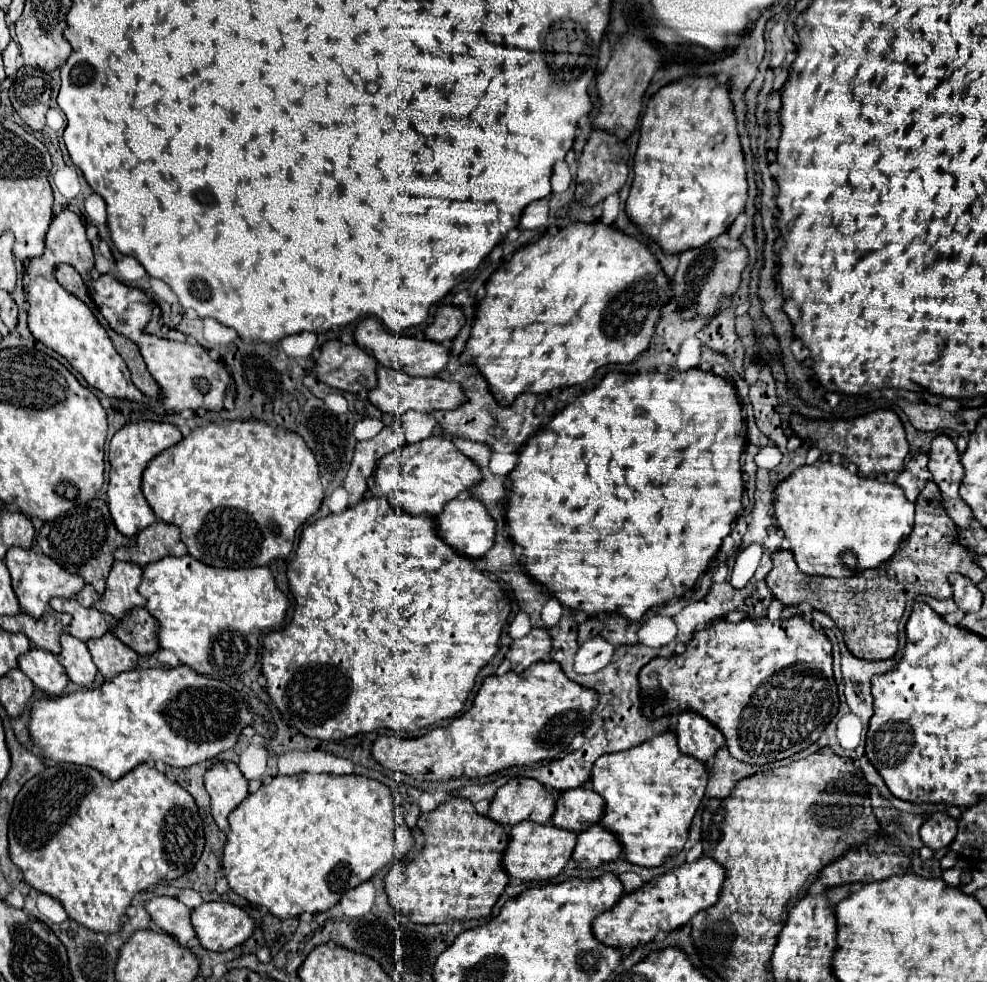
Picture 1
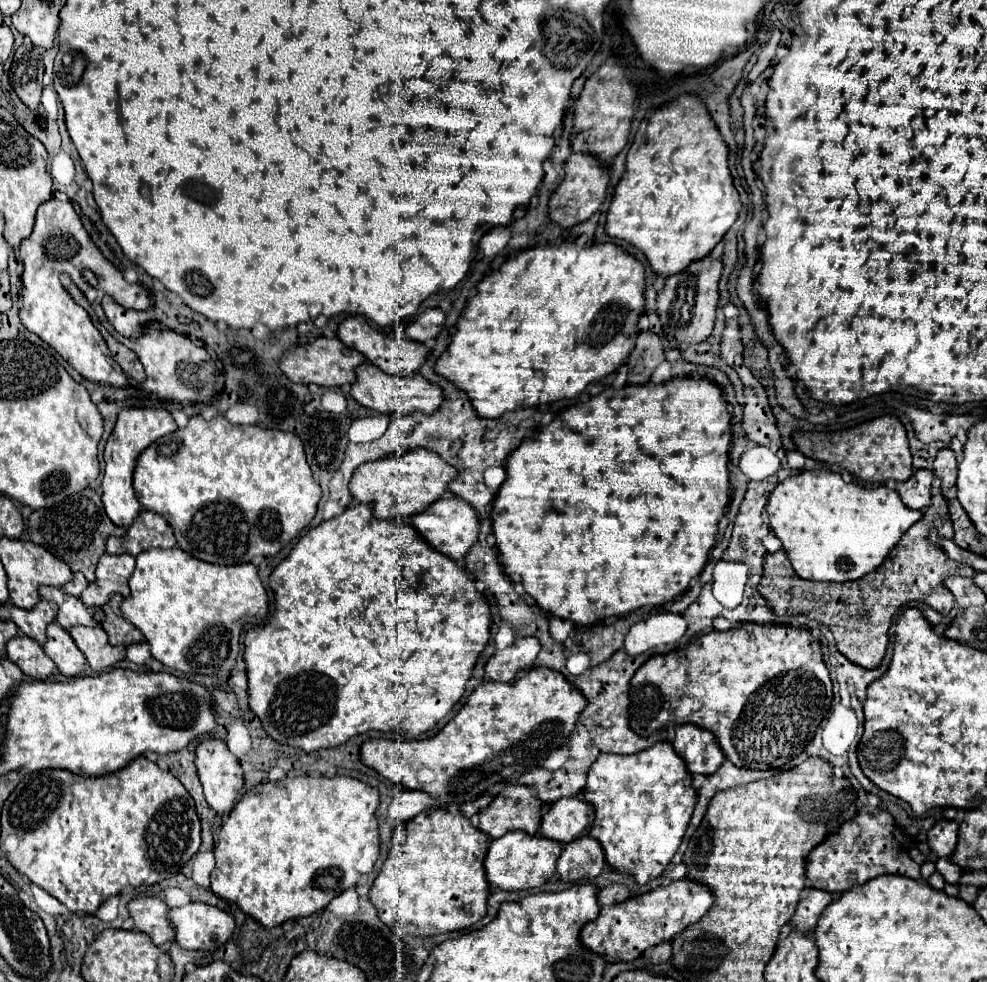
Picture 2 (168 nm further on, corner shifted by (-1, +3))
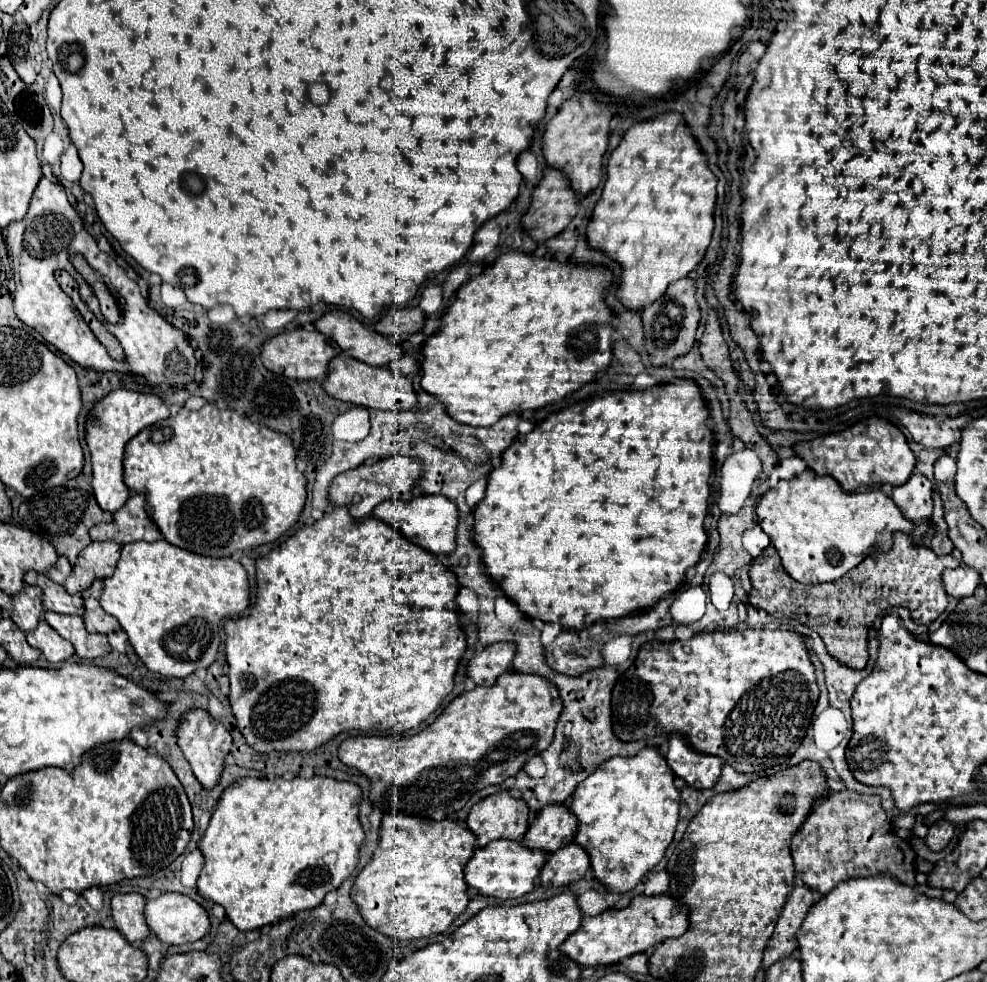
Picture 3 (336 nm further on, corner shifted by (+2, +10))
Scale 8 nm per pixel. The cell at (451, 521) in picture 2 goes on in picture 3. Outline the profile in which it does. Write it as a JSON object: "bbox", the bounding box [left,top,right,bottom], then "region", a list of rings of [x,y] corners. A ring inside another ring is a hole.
{"bbox":[374,495,458,555],"region":[[[420,495],[410,501],[384,501],[374,509],[374,515],[378,519],[388,521],[394,525],[404,537],[408,537],[412,543],[428,549],[436,555],[448,555],[456,549],[456,529],[458,529],[458,507],[448,497],[442,495]]]}

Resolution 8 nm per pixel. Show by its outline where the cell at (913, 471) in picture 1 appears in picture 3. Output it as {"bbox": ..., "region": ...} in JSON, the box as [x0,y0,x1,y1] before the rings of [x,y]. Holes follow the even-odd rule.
{"bbox":[892,473,932,543],"region":[[[912,473],[904,485],[894,487],[892,501],[910,521],[914,521],[916,529],[912,539],[922,543],[922,535],[928,529],[926,521],[932,515],[932,483],[922,473]]]}

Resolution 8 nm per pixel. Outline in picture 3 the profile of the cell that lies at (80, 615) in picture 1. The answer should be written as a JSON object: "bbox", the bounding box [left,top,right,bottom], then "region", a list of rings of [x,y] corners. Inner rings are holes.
{"bbox":[34,573,82,615],"region":[[[36,573],[34,575],[36,581],[34,585],[38,585],[42,591],[44,591],[44,607],[48,611],[54,611],[54,613],[64,613],[64,615],[82,615],[82,607],[78,607],[72,599],[72,595],[66,593],[66,589],[58,583],[54,583],[48,575],[44,573]]]}

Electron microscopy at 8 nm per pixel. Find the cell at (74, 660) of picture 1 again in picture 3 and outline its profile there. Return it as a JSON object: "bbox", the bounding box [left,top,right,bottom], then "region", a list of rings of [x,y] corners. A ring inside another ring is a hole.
{"bbox":[26,617,74,663],"region":[[[44,617],[40,619],[38,627],[34,631],[30,631],[26,635],[28,643],[36,649],[42,651],[42,655],[50,661],[50,663],[62,663],[74,657],[74,645],[70,641],[66,641],[64,637],[60,637],[46,621]]]}

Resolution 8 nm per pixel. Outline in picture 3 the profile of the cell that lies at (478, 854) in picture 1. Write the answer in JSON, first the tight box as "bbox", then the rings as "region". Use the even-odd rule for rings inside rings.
{"bbox":[352,815,476,939],"region":[[[388,815],[382,819],[380,849],[374,851],[372,861],[360,871],[352,887],[352,899],[360,905],[360,913],[368,925],[380,933],[396,939],[420,939],[444,933],[452,921],[466,911],[470,897],[464,881],[464,867],[472,859],[476,837],[470,829],[452,819],[428,821],[416,815]]]}

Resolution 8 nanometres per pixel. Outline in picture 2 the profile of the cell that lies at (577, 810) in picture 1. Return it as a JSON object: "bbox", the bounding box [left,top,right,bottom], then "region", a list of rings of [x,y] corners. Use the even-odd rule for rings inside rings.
{"bbox":[539,796,593,844],"region":[[[577,796],[557,800],[543,814],[539,836],[561,844],[573,842],[587,834],[587,828],[591,828],[591,816],[593,816],[591,804],[585,804]]]}

